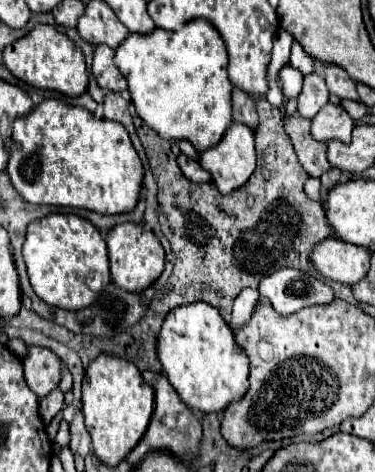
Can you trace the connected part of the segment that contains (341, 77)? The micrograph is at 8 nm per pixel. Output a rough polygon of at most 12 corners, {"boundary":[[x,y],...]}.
{"boundary":[[323,65],[331,93],[359,101],[357,81],[337,65]]}

